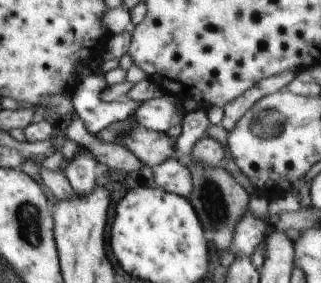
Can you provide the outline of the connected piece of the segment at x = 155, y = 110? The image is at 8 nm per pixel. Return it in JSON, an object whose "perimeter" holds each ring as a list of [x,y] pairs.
{"perimeter":[[[170,94],[156,97],[143,102],[135,111],[135,121],[142,129],[152,129],[158,132],[166,132],[172,126],[181,124],[186,111]]]}

